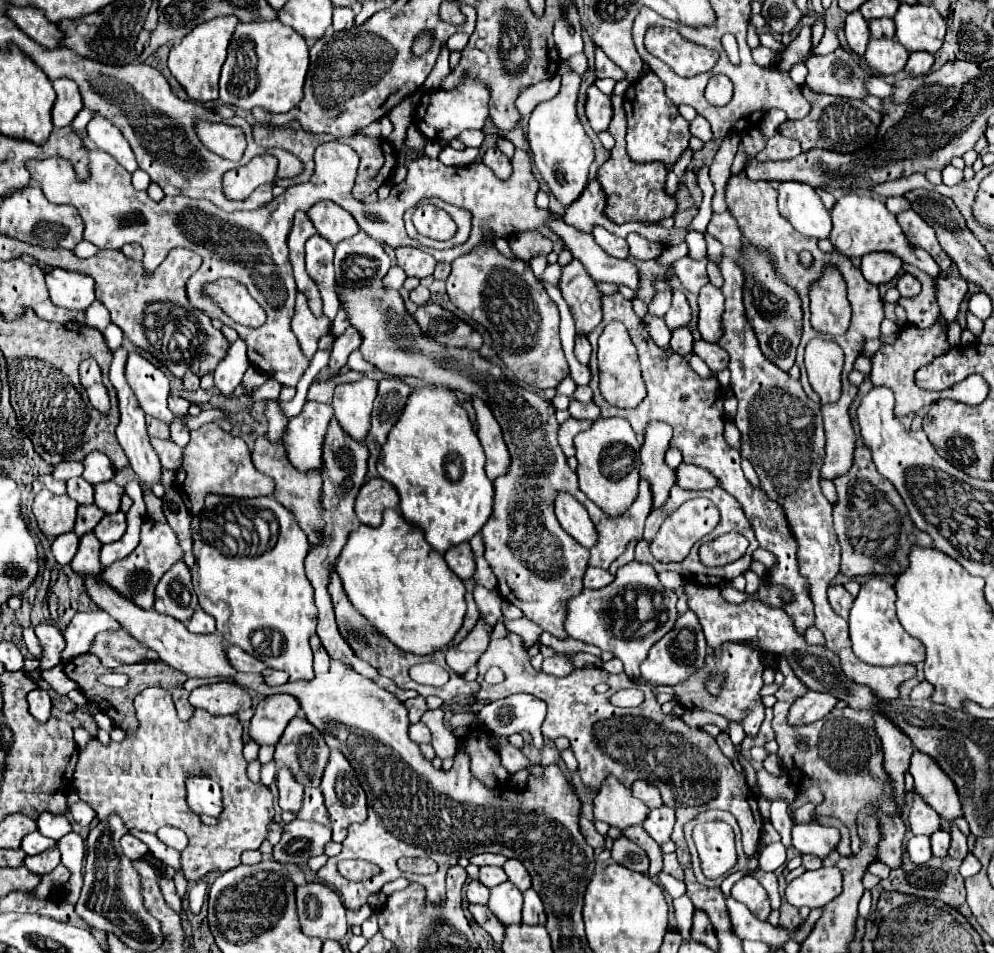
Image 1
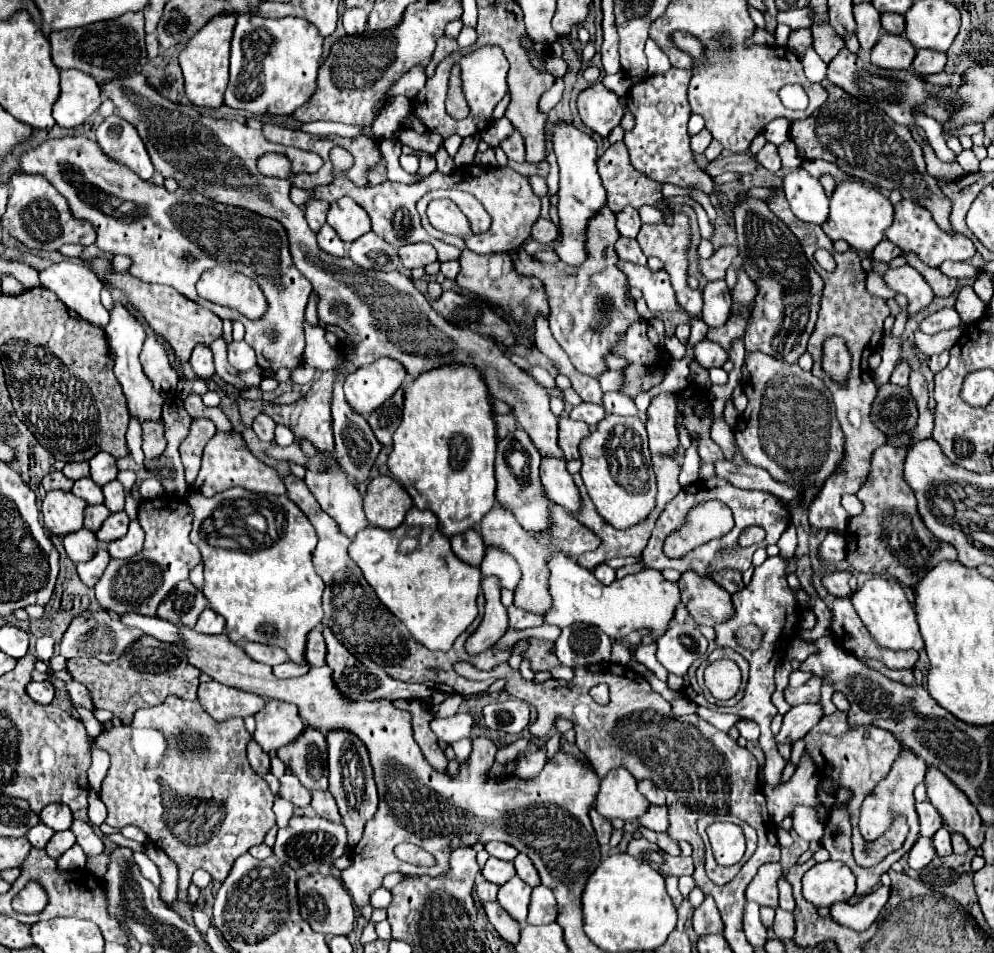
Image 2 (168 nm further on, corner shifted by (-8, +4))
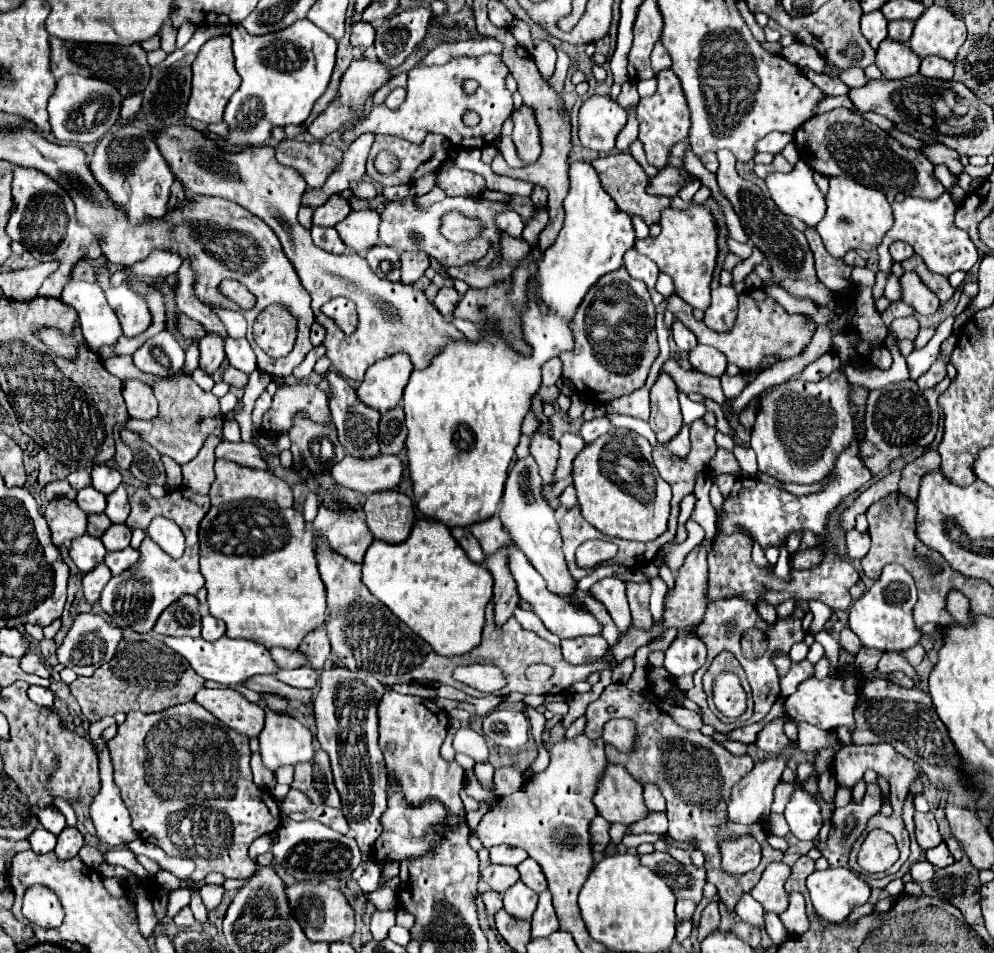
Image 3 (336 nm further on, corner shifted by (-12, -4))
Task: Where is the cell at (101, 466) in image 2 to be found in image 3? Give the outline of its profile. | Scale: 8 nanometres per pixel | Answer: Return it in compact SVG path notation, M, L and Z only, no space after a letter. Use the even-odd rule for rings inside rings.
M99 464L93 468L93 486L105 496L111 494L121 484L121 472L107 464Z

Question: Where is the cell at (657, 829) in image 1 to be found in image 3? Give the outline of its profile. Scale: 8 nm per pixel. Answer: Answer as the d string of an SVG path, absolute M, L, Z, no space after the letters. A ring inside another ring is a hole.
M649 812L643 820L631 826L633 834L665 834L667 832L667 816L665 812Z

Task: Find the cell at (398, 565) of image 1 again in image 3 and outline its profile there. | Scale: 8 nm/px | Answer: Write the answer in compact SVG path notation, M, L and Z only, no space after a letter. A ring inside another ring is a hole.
M419 518L413 524L409 538L401 544L387 544L383 540L373 540L363 558L363 584L371 594L381 600L399 620L403 620L415 634L419 634L437 654L459 656L467 654L481 642L481 630L485 624L485 606L491 600L493 578L487 568L471 564L449 528L443 522L431 518Z

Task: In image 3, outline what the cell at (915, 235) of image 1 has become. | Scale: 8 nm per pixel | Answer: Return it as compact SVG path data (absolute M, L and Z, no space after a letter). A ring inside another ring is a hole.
M945 192L939 200L919 200L919 198L905 198L903 202L893 202L893 216L895 224L893 228L885 234L883 242L879 244L878 267L880 271L887 273L888 279L884 290L884 296L892 302L901 299L901 287L899 277L892 272L893 259L889 256L889 246L897 240L907 242L913 246L913 250L925 260L927 268L935 274L949 276L955 270L969 272L977 264L977 248L967 236L967 232L955 228L953 224L953 214L955 214L955 202L951 206L951 196Z

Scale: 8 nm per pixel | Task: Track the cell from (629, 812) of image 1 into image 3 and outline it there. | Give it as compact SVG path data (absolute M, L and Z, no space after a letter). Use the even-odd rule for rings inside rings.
M609 764L593 796L597 812L607 822L635 824L649 814L643 802L643 786L619 764Z

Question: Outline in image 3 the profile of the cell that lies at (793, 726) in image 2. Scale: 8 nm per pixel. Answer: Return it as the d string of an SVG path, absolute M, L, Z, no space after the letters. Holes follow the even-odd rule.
M793 742L791 746L785 746L777 756L771 756L767 760L763 760L761 764L757 762L753 766L753 770L739 782L735 784L733 788L733 796L731 796L731 804L727 808L727 814L729 814L729 820L733 822L741 822L741 824L753 824L753 822L763 822L769 818L769 808L771 808L771 802L773 802L773 790L775 786L779 784L781 780L781 772L785 770L791 754L797 750L797 742Z

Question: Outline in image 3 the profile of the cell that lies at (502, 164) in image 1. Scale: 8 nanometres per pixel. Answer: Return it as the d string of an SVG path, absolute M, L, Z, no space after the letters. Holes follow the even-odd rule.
M521 106L519 110L513 112L513 144L517 148L517 156L525 164L533 164L539 158L541 144L539 144L539 130L535 128L535 118L531 116L531 108Z

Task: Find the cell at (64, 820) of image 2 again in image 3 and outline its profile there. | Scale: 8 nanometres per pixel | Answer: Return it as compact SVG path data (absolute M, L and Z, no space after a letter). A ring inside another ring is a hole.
M43 808L39 812L39 822L53 834L61 834L65 830L65 826L67 826L65 816L57 808Z

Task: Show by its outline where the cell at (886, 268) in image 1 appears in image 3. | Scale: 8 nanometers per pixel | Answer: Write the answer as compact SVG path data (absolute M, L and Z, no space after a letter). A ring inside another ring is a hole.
M895 242L895 244L891 244L889 252L891 252L891 258L893 258L893 262L907 260L907 258L911 258L911 256L915 254L915 252L913 252L913 248L911 248L909 244L903 244L903 242Z

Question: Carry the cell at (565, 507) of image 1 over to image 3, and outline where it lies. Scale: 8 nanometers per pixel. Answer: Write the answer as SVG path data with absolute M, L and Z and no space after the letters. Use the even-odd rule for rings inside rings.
M539 432L533 434L531 438L531 456L535 458L535 462L539 464L539 472L543 478L543 484L555 484L555 468L557 468L557 458L559 458L559 444L549 438L543 436Z

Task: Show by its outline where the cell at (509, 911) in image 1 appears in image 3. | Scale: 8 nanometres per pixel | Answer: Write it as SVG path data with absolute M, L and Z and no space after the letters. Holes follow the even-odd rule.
M517 882L503 894L503 904L513 918L531 920L537 908L537 894L531 888L527 888L523 882Z

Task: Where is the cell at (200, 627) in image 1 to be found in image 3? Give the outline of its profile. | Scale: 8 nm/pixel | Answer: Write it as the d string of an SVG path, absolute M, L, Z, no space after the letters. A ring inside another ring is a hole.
M205 614L203 616L203 632L201 636L207 640L207 642L215 642L219 640L221 636L225 634L225 624L217 618L213 618L211 614Z

